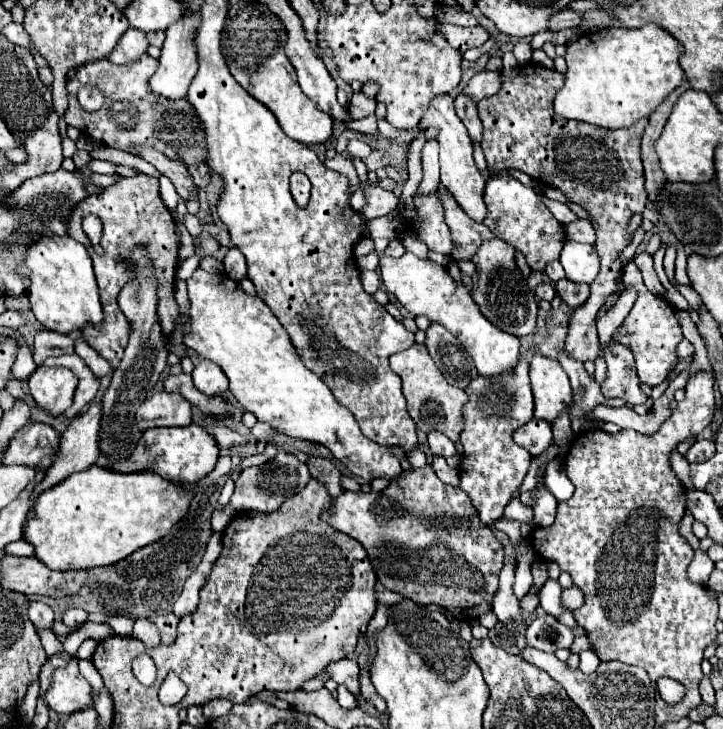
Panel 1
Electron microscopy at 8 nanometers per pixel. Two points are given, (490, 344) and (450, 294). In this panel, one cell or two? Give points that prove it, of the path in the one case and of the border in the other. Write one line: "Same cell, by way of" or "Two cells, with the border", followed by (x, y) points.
Same cell, by way of (462, 319)

